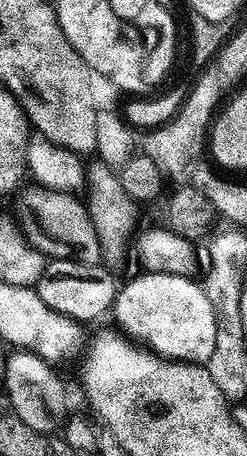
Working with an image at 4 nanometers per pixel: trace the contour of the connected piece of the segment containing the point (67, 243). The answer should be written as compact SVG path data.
M41 185L33 186L25 186L19 192L20 199L24 202L24 236L28 238L30 245L34 245L48 256L49 260L73 259L86 265L99 264L101 258L98 233L94 233L87 206L81 200L79 203L71 191L56 191L54 188Z

